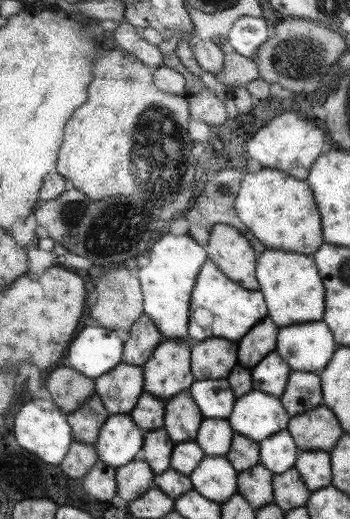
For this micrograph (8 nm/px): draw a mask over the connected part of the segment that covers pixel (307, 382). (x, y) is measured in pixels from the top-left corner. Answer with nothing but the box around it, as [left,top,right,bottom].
[280,371,323,417]

